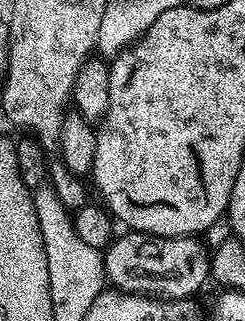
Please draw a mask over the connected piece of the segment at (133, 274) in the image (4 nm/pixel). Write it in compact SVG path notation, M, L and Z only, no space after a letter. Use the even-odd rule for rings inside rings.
M123 232L105 251L106 281L124 294L145 294L153 298L190 298L209 282L209 250L198 237L158 238L155 234Z

